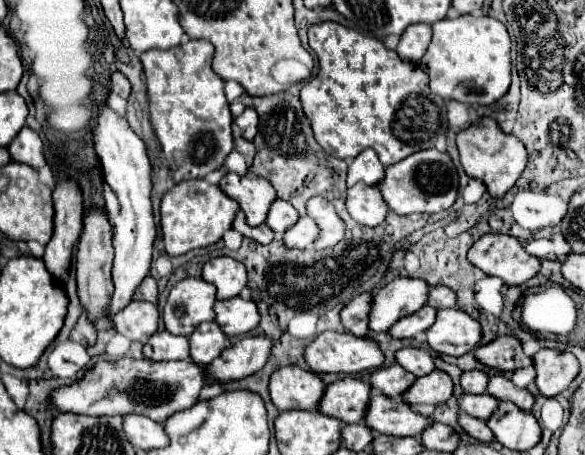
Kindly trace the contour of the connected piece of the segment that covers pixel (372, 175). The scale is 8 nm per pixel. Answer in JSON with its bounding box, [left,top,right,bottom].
[347,148,385,186]

